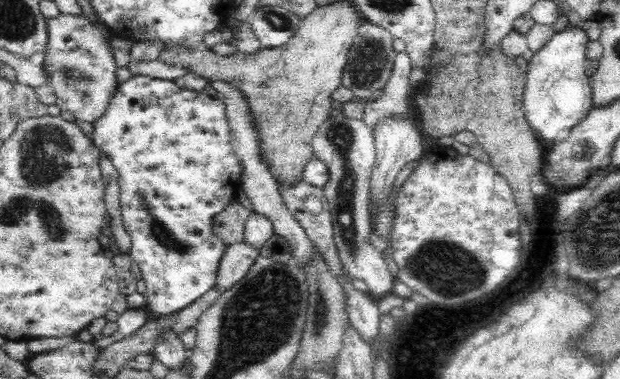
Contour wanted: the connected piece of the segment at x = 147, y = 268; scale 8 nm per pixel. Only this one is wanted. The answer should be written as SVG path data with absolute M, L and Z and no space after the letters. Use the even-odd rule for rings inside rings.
M137 75L119 84L115 95L111 97L111 101L107 105L107 110L95 123L92 123L92 127L93 135L91 139L95 142L95 146L112 162L118 171L123 227L129 233L132 242L129 255L132 261L135 261L139 266L142 280L146 285L146 291L143 295L148 313L151 313L153 318L168 318L169 315L183 311L185 307L191 305L197 299L203 297L209 289L212 289L219 260L225 248L227 248L221 240L217 240L210 228L212 217L236 200L236 193L240 187L239 179L242 167L229 145L229 128L226 122L225 106L218 96L212 98L199 91L190 91L188 88L179 87L174 80L153 79L147 75Z

